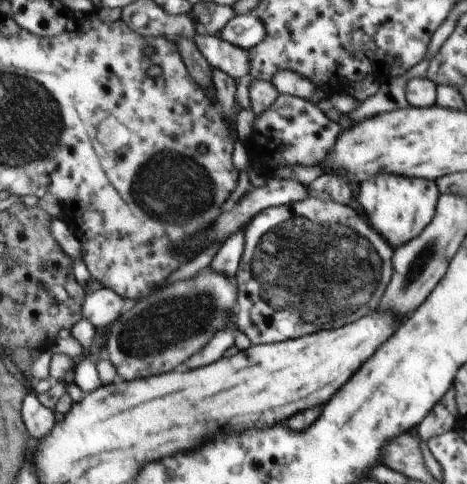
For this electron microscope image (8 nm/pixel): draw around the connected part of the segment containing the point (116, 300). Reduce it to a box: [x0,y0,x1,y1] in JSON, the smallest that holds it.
[82,287,127,329]

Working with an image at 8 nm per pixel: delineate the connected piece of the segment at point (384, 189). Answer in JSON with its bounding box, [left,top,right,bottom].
[354,173,439,247]

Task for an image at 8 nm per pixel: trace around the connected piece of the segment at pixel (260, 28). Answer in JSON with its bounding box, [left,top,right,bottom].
[219,12,266,51]

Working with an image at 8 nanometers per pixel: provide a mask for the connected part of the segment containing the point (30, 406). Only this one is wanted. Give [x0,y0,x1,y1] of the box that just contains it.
[21,391,57,442]

